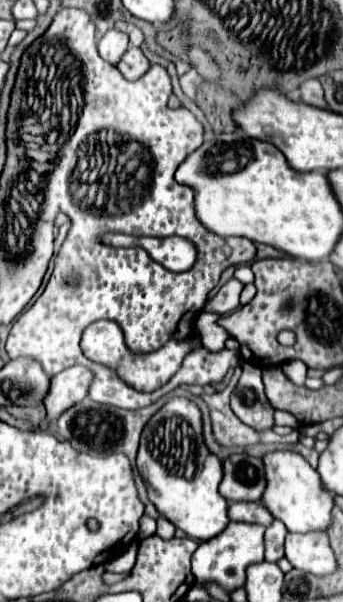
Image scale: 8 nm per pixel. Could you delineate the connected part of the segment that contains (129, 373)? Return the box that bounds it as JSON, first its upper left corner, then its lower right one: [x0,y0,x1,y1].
[82,321,200,391]

